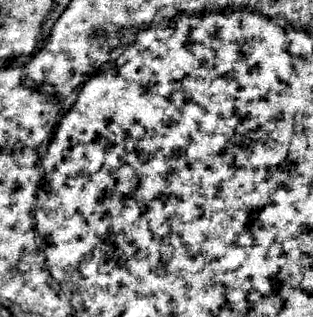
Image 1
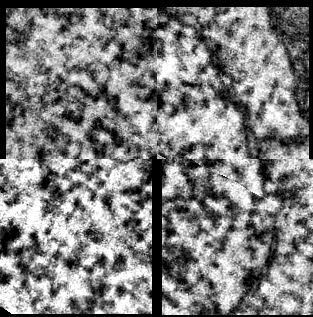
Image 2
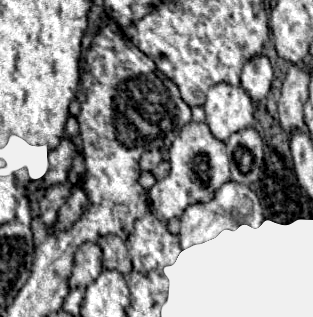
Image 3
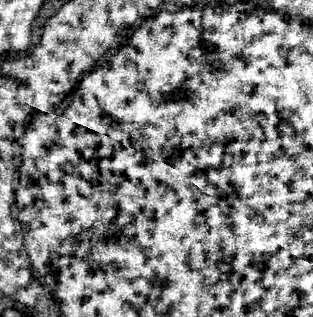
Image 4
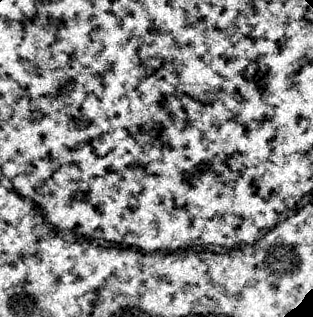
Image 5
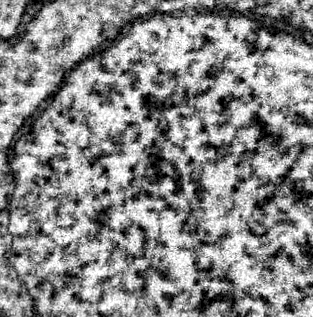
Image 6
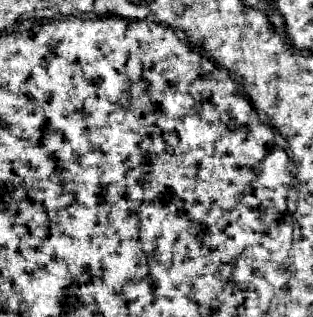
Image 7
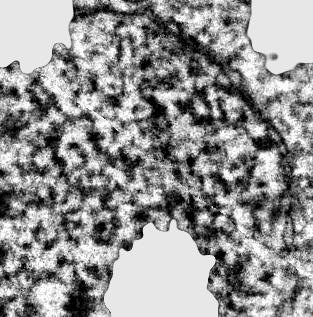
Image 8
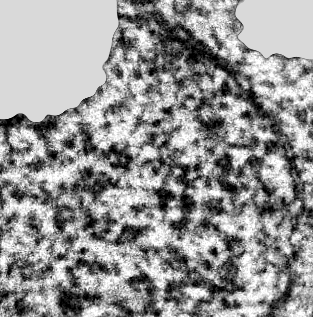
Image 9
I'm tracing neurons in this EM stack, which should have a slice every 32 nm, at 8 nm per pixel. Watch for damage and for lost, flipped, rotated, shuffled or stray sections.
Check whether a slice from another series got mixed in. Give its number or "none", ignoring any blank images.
3

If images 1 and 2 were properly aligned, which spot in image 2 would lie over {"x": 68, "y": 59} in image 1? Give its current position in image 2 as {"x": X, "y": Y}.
{"x": 267, "y": 103}

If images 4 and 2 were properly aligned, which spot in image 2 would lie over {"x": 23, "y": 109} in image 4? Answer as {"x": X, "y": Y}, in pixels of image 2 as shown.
{"x": 275, "y": 161}

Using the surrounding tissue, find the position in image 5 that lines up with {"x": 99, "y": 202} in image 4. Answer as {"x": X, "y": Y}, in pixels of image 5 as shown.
{"x": 72, "y": 127}

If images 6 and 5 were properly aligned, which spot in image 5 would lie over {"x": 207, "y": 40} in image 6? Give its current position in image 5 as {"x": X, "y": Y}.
{"x": 275, "y": 189}

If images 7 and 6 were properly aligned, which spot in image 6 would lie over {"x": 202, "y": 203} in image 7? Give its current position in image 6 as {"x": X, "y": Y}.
{"x": 99, "y": 194}

